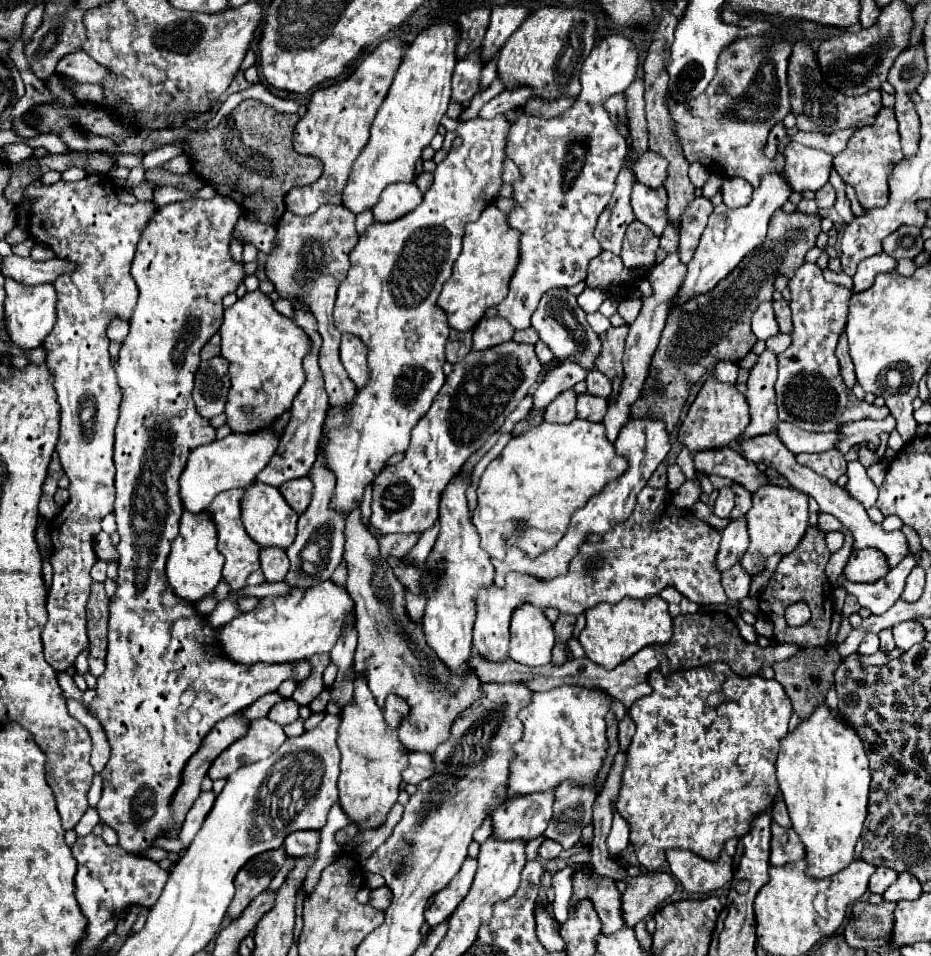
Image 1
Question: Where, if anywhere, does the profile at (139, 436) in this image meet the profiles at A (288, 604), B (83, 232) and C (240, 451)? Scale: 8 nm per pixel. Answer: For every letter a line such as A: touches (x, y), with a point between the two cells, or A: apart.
A: touches (252, 663)
B: touches (114, 434)
C: touches (184, 469)

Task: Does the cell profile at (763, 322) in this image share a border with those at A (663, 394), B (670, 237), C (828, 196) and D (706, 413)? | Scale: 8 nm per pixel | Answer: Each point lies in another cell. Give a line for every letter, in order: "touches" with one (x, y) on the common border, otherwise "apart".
A: touches (751, 318)
B: apart
C: apart
D: apart

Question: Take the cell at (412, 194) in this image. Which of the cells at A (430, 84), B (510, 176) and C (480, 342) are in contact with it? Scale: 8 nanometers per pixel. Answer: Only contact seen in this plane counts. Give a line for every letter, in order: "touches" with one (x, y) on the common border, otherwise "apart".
A: touches (387, 186)
B: apart
C: apart

